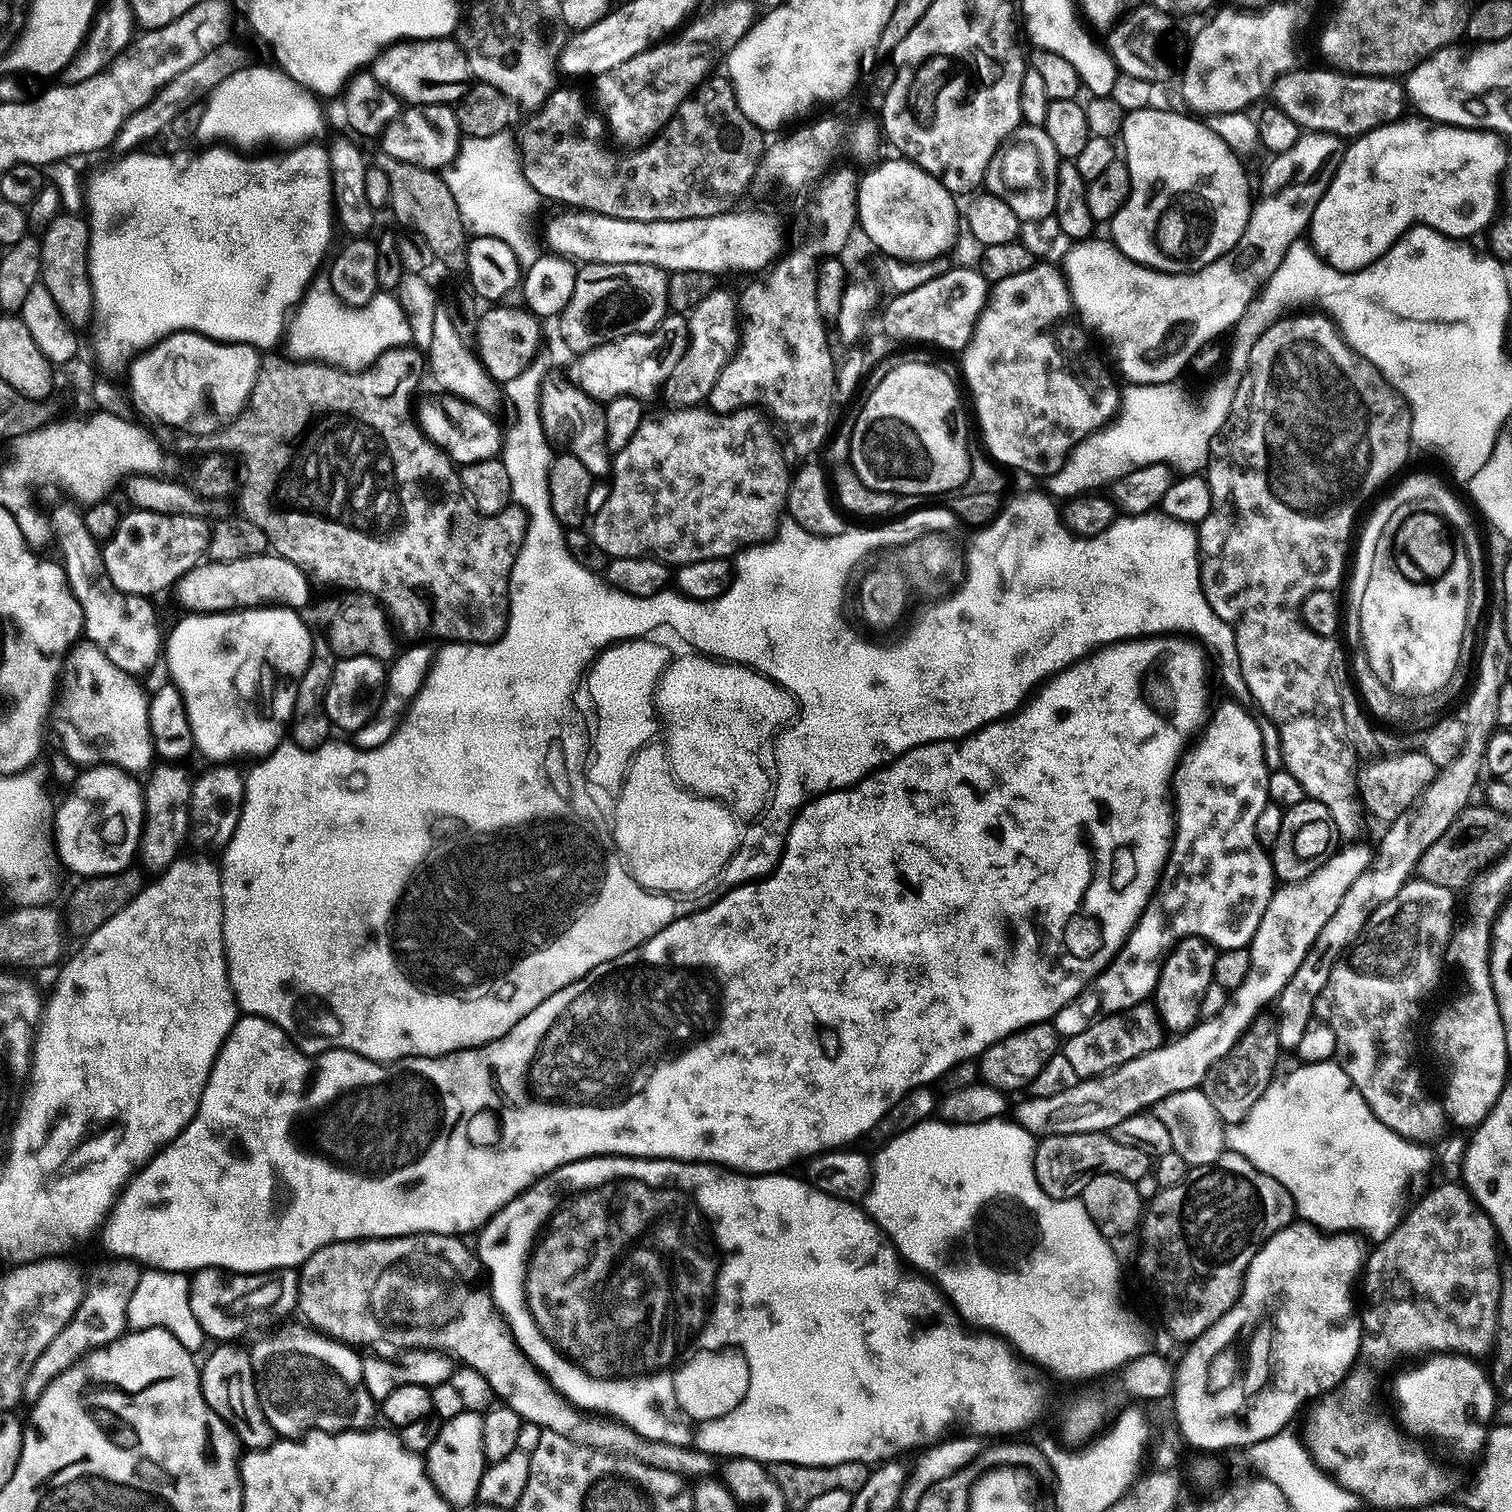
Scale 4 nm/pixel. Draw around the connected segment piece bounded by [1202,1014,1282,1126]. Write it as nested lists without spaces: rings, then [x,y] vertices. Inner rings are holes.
[[[1260,1014],[1242,1033],[1236,1045],[1225,1054],[1206,1074],[1202,1090],[1210,1098],[1214,1110],[1225,1125],[1235,1126],[1248,1115],[1248,1112],[1262,1098],[1274,1079],[1276,1055],[1281,1055],[1280,1039],[1276,1024],[1270,1017]]]

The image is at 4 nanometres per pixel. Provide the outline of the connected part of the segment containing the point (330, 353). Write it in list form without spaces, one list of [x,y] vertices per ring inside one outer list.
[[[320,274],[308,285],[307,292],[300,298],[286,324],[286,341],[291,355],[300,362],[319,362],[324,366],[342,368],[345,372],[359,372],[372,367],[382,353],[389,348],[402,348],[413,343],[410,322],[404,317],[400,309],[400,302],[395,295],[383,290],[377,291],[376,297],[366,306],[352,308],[344,304],[334,294],[327,275]]]

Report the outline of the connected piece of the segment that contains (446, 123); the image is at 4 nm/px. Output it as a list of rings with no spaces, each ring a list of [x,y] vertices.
[[[425,104],[420,106],[408,106],[395,116],[388,125],[385,126],[378,143],[381,144],[383,155],[390,158],[398,158],[402,162],[417,164],[420,168],[431,168],[433,170],[443,170],[452,163],[456,157],[456,151],[460,148],[461,142],[460,127],[456,121],[456,113],[446,104]]]

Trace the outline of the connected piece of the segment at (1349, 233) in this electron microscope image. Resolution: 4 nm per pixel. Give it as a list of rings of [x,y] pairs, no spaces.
[[[1424,118],[1408,119],[1395,120],[1393,124],[1355,137],[1341,155],[1340,166],[1332,174],[1332,183],[1325,187],[1320,198],[1324,200],[1315,201],[1310,221],[1310,243],[1325,264],[1370,264],[1406,226],[1424,224],[1453,238],[1472,238],[1468,236],[1483,233],[1489,227],[1493,219],[1492,180],[1499,181],[1509,167],[1505,141],[1492,130],[1430,126]]]

